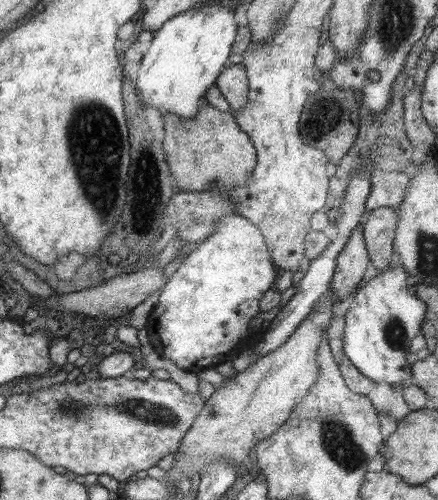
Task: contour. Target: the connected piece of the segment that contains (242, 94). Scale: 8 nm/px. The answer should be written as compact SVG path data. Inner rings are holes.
M228 64L217 77L216 85L223 93L230 106L230 112L245 106L249 95L249 81L245 67L239 64Z

